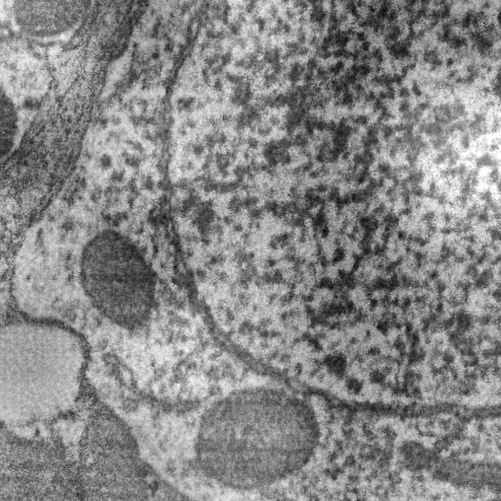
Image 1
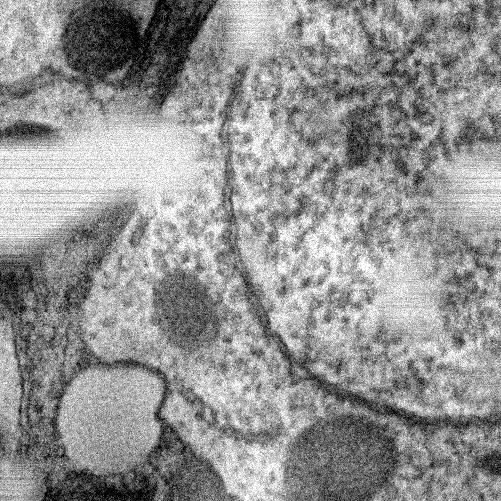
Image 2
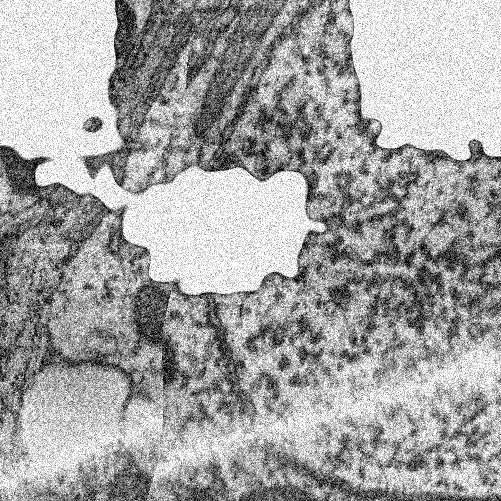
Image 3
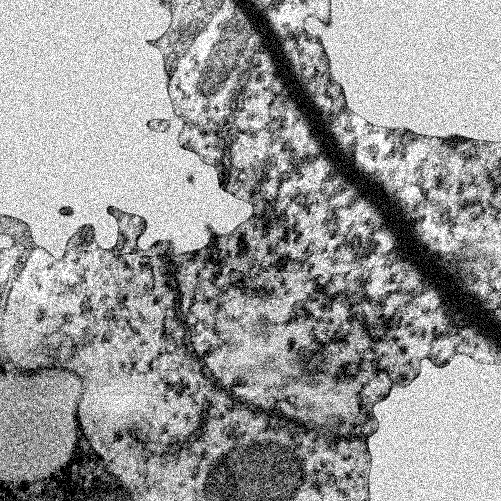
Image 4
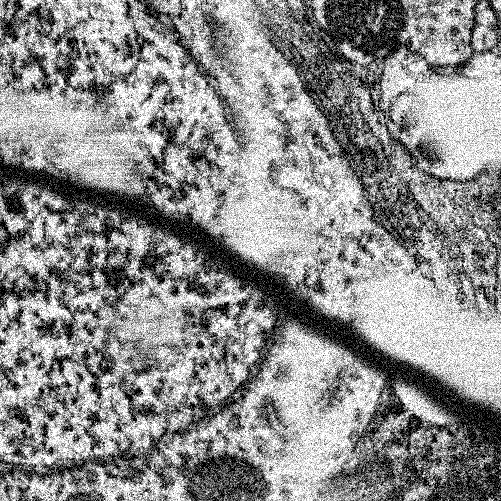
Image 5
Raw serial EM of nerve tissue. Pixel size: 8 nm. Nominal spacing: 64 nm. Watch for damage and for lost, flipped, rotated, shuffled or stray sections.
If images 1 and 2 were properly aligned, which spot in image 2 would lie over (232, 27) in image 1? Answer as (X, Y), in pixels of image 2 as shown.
(283, 56)

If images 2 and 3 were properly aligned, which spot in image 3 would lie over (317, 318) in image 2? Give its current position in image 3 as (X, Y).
(286, 379)

